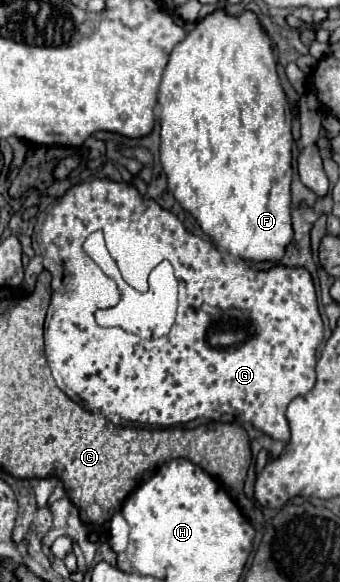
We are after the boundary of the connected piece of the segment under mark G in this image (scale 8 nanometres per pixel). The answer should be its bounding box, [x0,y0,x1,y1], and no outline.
[40,180,324,442]

